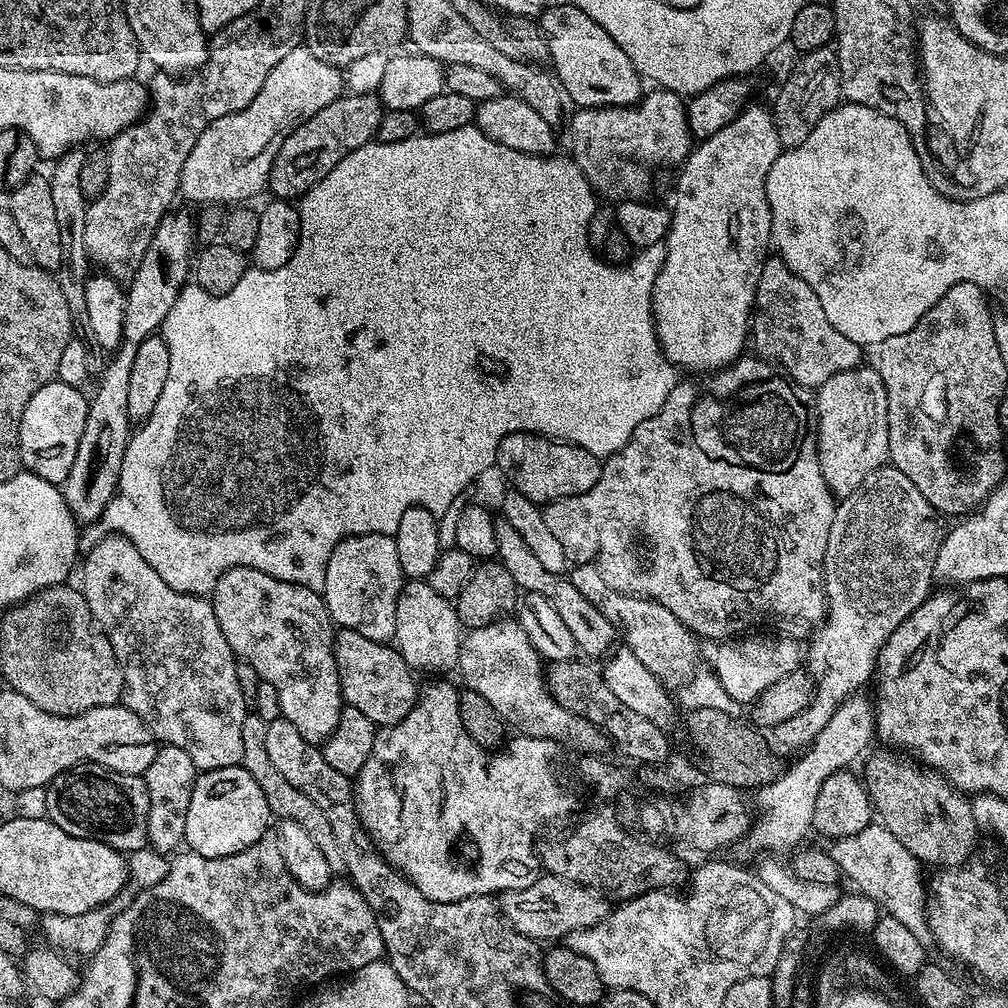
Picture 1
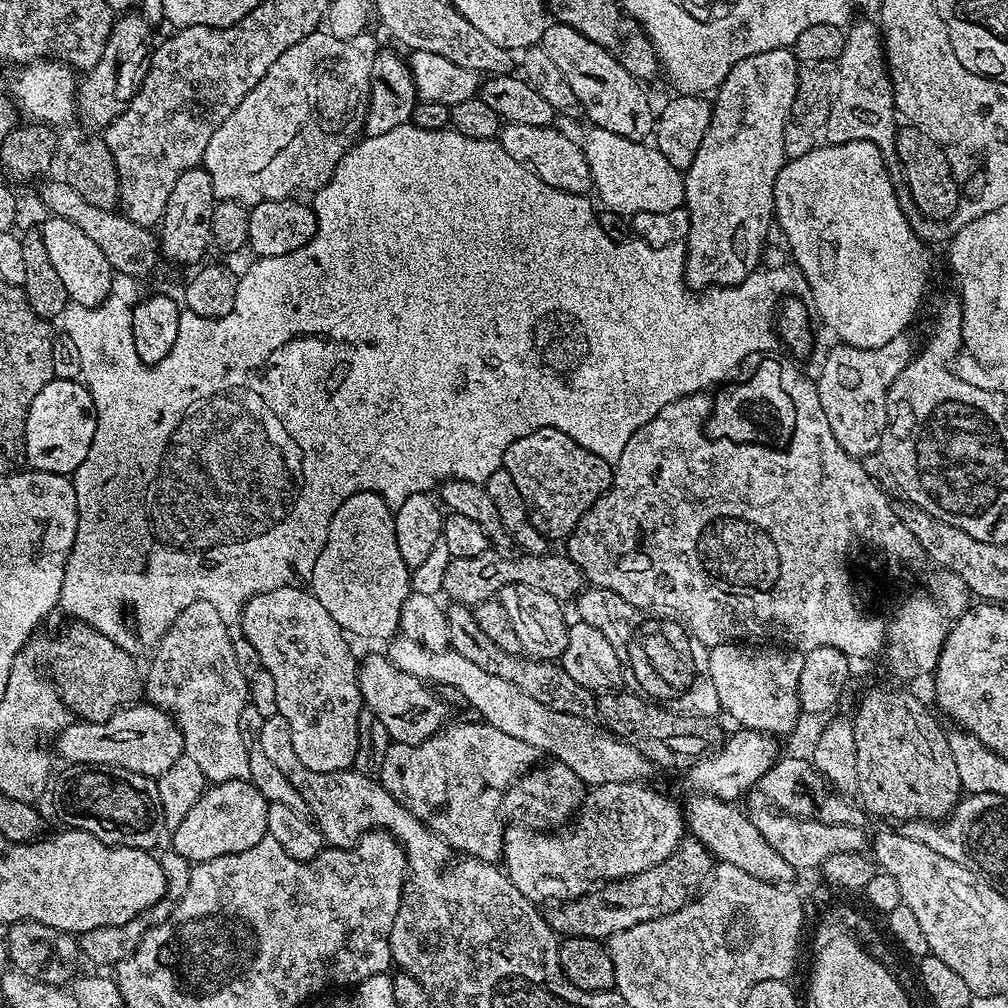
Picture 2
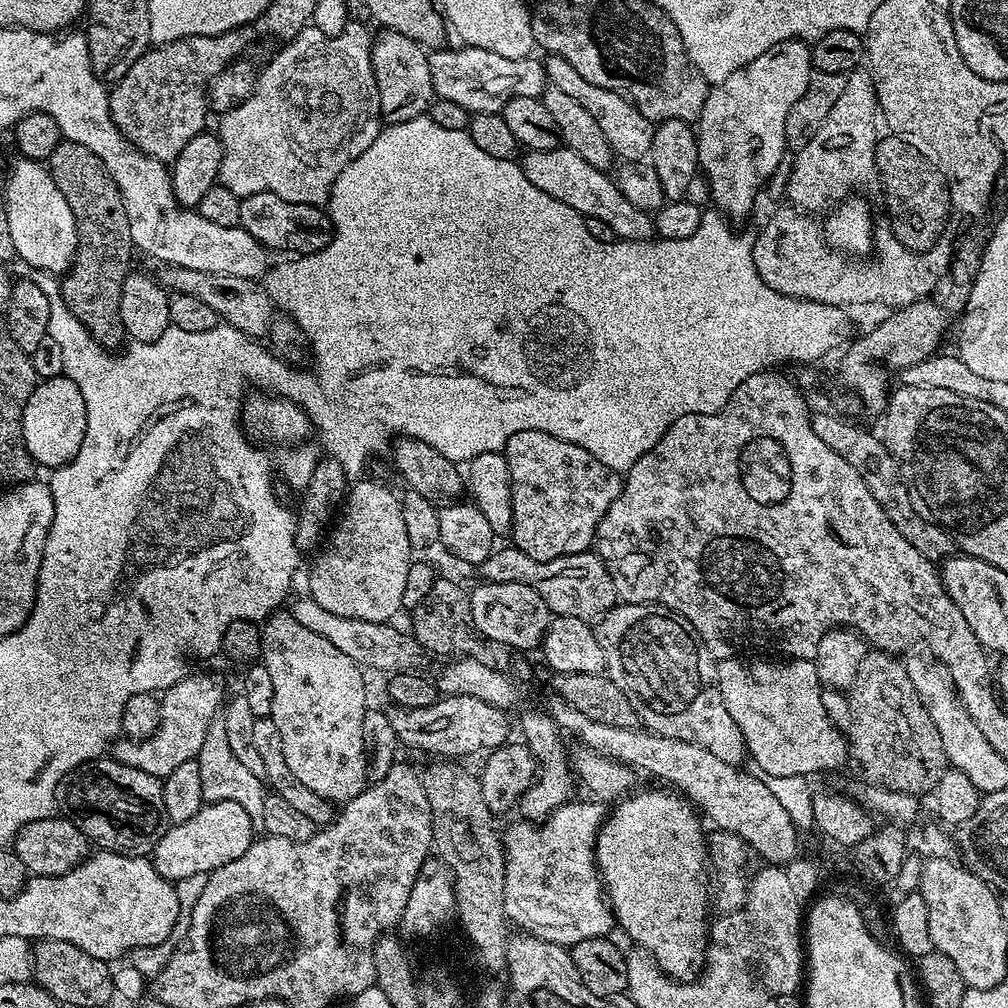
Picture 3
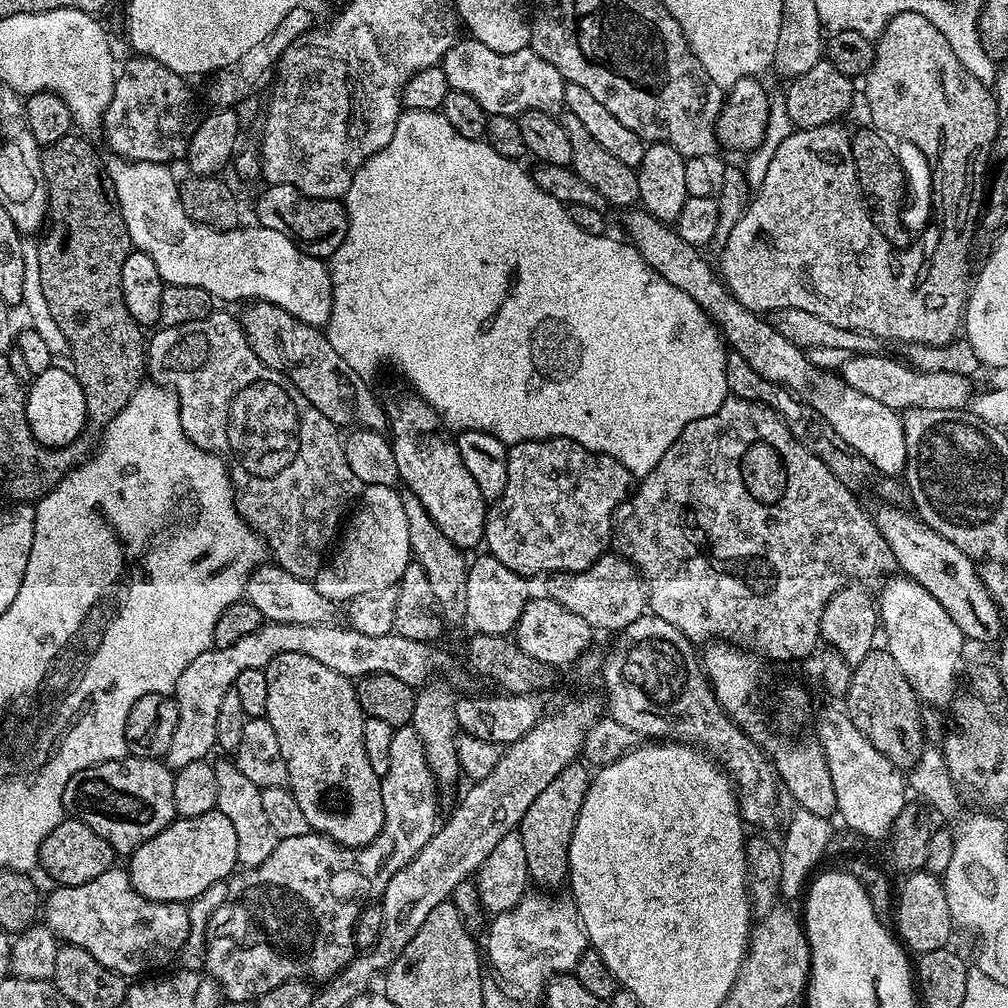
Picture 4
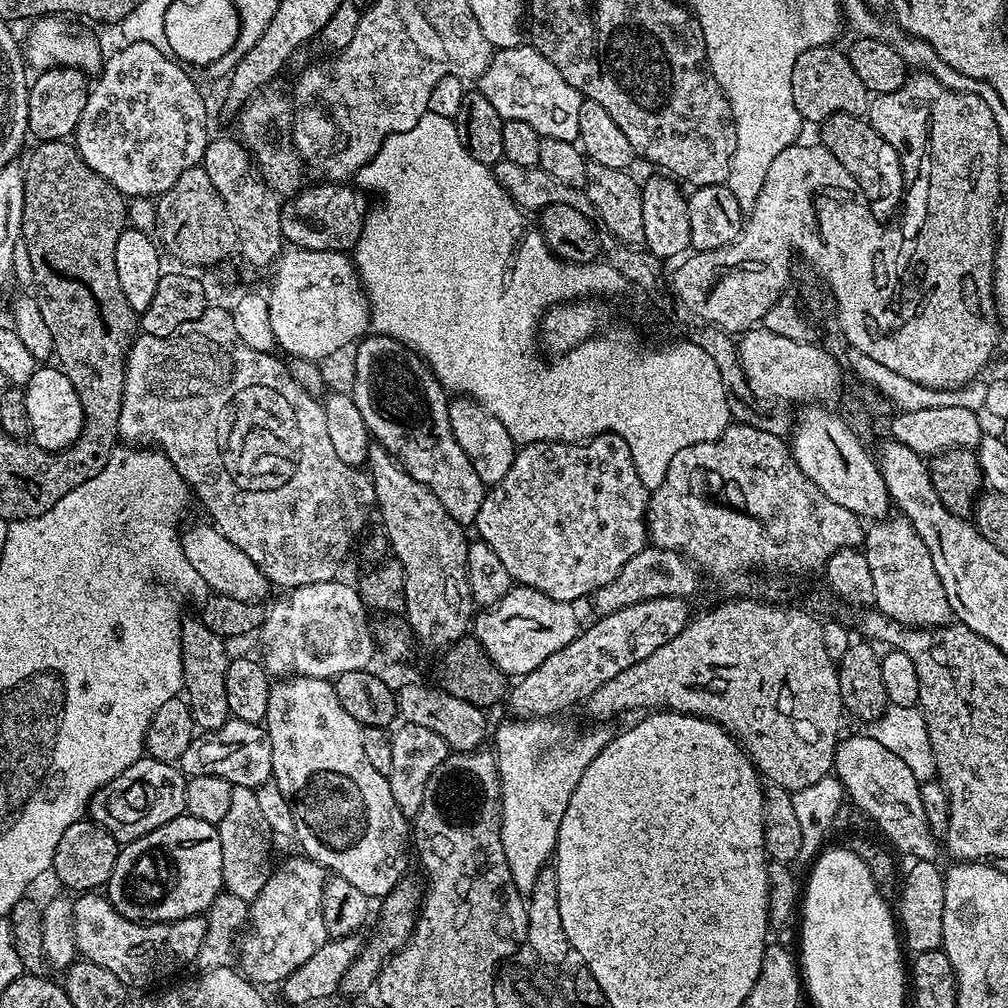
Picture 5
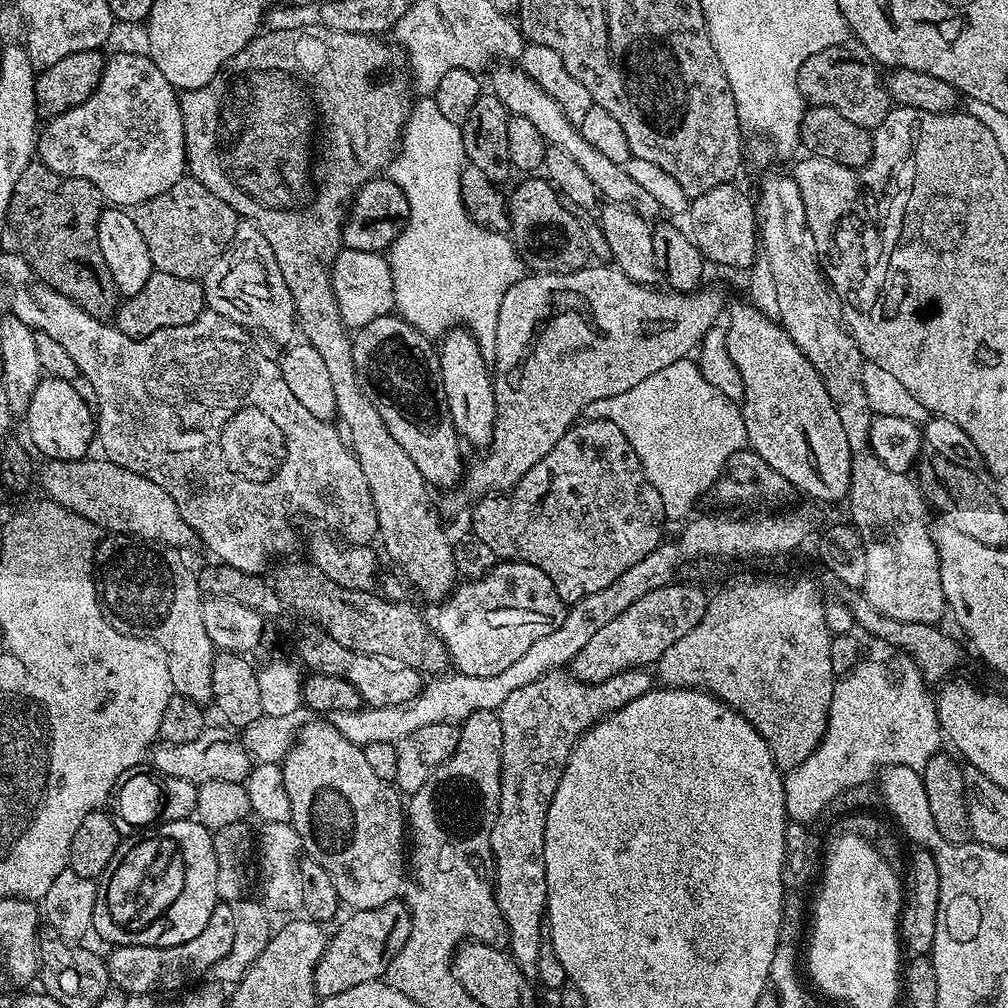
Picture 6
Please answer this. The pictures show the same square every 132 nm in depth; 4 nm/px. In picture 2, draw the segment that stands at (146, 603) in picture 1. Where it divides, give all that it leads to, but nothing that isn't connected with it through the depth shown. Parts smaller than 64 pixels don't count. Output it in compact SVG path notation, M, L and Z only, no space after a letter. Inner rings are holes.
M195 600L174 618L155 645L156 657L152 660L151 672L142 676L142 692L147 703L161 708L175 720L184 739L184 755L194 758L202 770L205 781L221 784L227 780L248 780L247 750L238 730L238 718L242 708L248 705L248 677L238 670L234 660L234 636L229 625L205 600Z

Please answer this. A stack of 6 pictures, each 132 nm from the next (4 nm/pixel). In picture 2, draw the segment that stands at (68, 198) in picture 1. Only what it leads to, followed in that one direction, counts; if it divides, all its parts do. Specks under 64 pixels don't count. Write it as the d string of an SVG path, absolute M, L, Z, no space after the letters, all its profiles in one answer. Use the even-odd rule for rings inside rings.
M129 10L113 19L110 38L102 50L102 58L98 58L96 65L79 77L76 86L76 116L86 127L97 130L107 128L114 122L114 118L118 118L118 114L122 114L122 110L126 110L132 95L140 89L150 55L148 28L149 21L135 10Z

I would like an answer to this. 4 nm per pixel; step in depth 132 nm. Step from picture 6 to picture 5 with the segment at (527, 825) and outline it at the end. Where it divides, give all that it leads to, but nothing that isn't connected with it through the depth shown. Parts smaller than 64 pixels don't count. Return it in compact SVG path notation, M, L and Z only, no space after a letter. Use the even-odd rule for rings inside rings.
M508 718L505 724L495 725L494 740L496 736L496 748L494 747L494 755L496 758L496 768L500 771L500 837L502 838L502 854L506 854L506 866L510 866L510 878L514 882L514 886L518 886L518 890L528 893L534 890L534 882L538 878L538 874L543 868L549 867L550 861L553 859L556 850L556 839L558 838L558 830L562 826L562 814L566 814L566 806L570 806L570 798L574 794L574 790L578 786L578 782L582 782L582 774L586 774L586 766L590 766L590 762L594 762L597 754L610 743L614 735L613 729L608 729L609 725L604 722L596 722L585 732L579 732L576 728L571 728L568 724L563 724L560 718Z

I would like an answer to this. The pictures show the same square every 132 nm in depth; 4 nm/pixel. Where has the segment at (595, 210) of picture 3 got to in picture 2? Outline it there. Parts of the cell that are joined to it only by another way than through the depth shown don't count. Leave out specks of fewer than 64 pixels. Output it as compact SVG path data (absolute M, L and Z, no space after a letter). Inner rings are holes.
M521 123L504 124L498 139L510 158L528 166L547 185L567 192L589 193L593 185L583 147L555 128L551 125L536 127Z

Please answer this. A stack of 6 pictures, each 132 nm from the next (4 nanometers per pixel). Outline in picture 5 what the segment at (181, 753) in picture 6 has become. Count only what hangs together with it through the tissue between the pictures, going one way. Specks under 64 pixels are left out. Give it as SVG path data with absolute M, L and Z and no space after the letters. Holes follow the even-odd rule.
M229 719L215 732L196 734L178 761L185 777L217 776L238 788L261 788L272 779L272 747L267 731L259 724Z

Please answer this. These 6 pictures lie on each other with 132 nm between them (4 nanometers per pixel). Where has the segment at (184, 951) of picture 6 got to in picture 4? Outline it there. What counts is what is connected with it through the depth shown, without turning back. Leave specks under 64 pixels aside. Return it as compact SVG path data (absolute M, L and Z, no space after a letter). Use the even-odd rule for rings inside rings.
M113 866L90 882L82 886L53 887L53 892L47 893L42 904L42 920L48 925L49 930L54 933L63 943L73 944L79 948L85 948L102 966L114 970L119 976L125 978L140 978L151 968L159 964L168 964L175 961L184 949L186 938L190 934L194 923L193 913L187 903L175 904L174 902L154 902L142 898L138 890L130 882L127 871L123 867Z

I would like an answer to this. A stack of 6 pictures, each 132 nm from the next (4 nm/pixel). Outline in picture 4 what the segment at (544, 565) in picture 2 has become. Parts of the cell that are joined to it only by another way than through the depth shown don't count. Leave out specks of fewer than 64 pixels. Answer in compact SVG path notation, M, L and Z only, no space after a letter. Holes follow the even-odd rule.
M619 554L599 556L581 572L553 572L547 581L547 595L554 602L566 606L570 614L578 614L594 630L618 634L630 622L645 615L648 608L648 586L638 569Z

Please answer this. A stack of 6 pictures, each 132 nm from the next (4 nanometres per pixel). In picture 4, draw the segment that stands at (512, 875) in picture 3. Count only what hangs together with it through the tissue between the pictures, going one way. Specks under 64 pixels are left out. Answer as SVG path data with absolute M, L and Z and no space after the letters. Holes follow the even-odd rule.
M529 891L511 910L499 913L488 928L487 963L492 963L495 979L517 1000L539 1001L548 981L571 973L582 954L589 951L588 935L576 915L576 905L571 899L554 895L558 894Z

